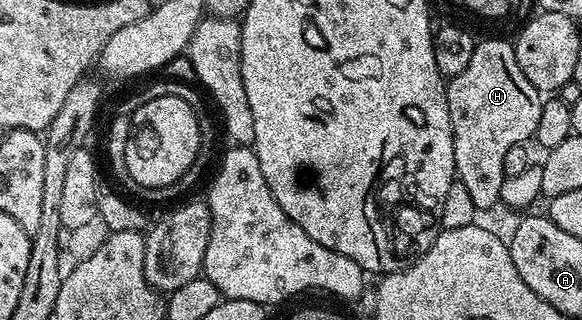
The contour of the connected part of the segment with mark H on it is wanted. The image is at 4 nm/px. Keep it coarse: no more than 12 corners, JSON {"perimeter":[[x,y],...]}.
{"perimeter":[[483,40],[447,81],[456,180],[501,203],[503,163],[544,100],[513,41]]}

